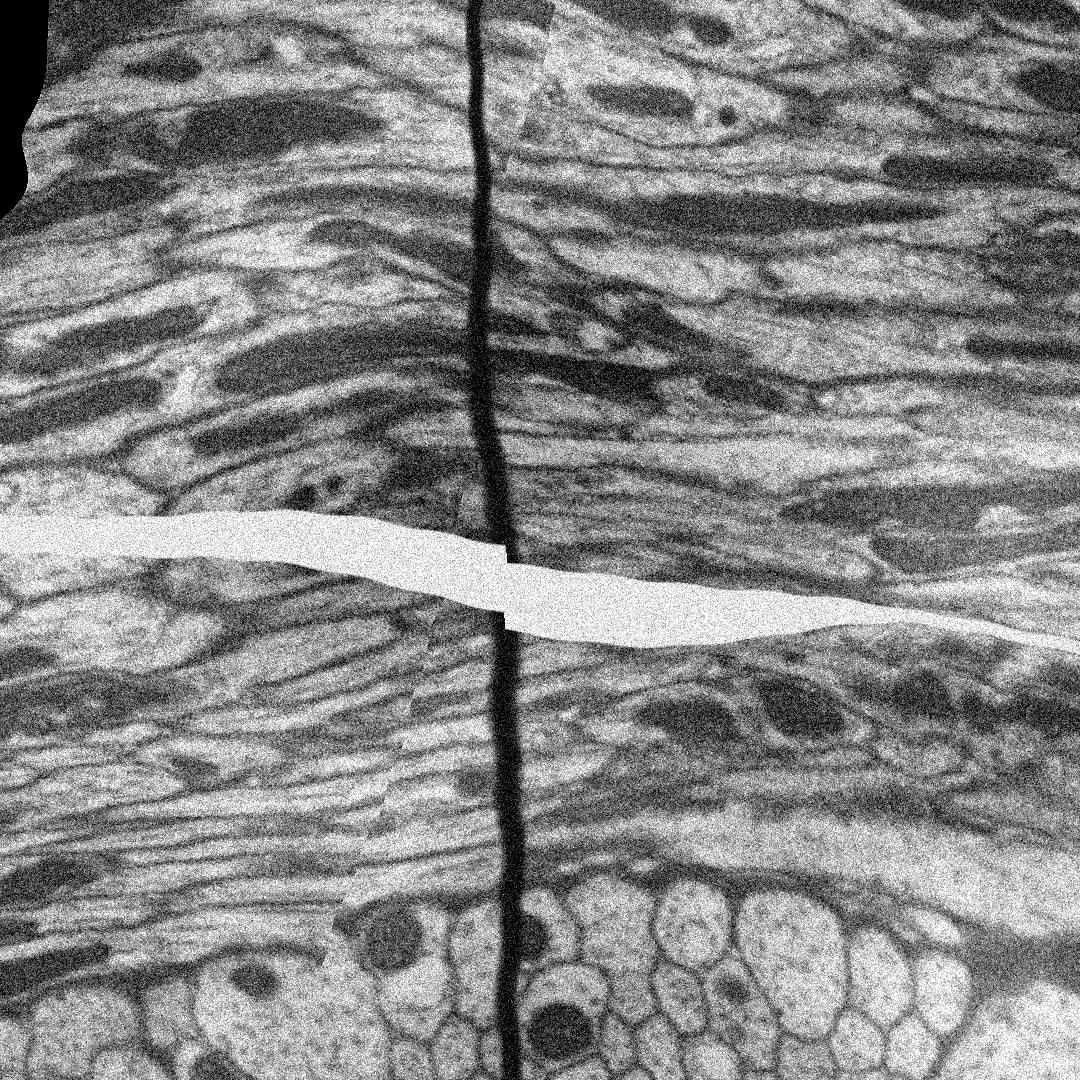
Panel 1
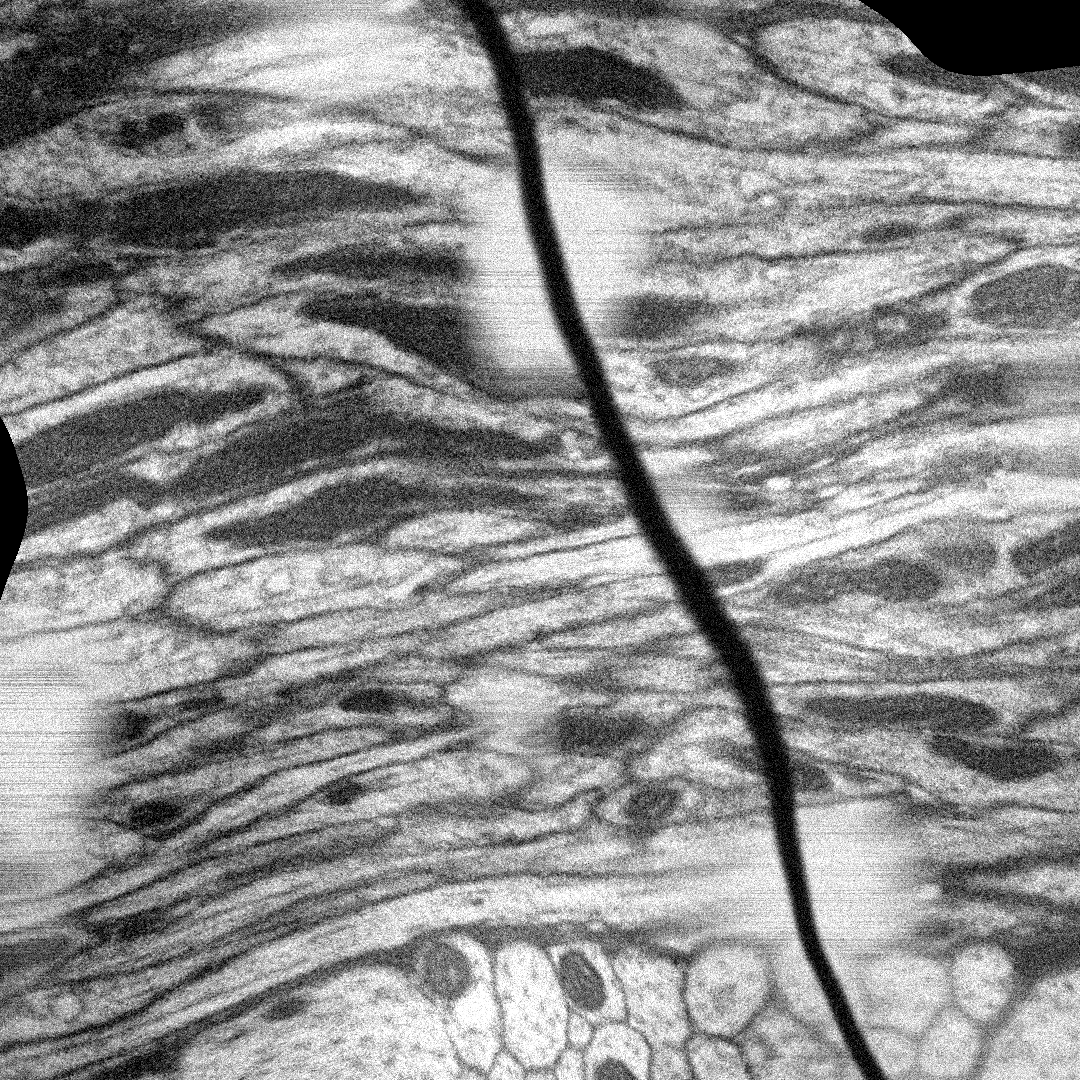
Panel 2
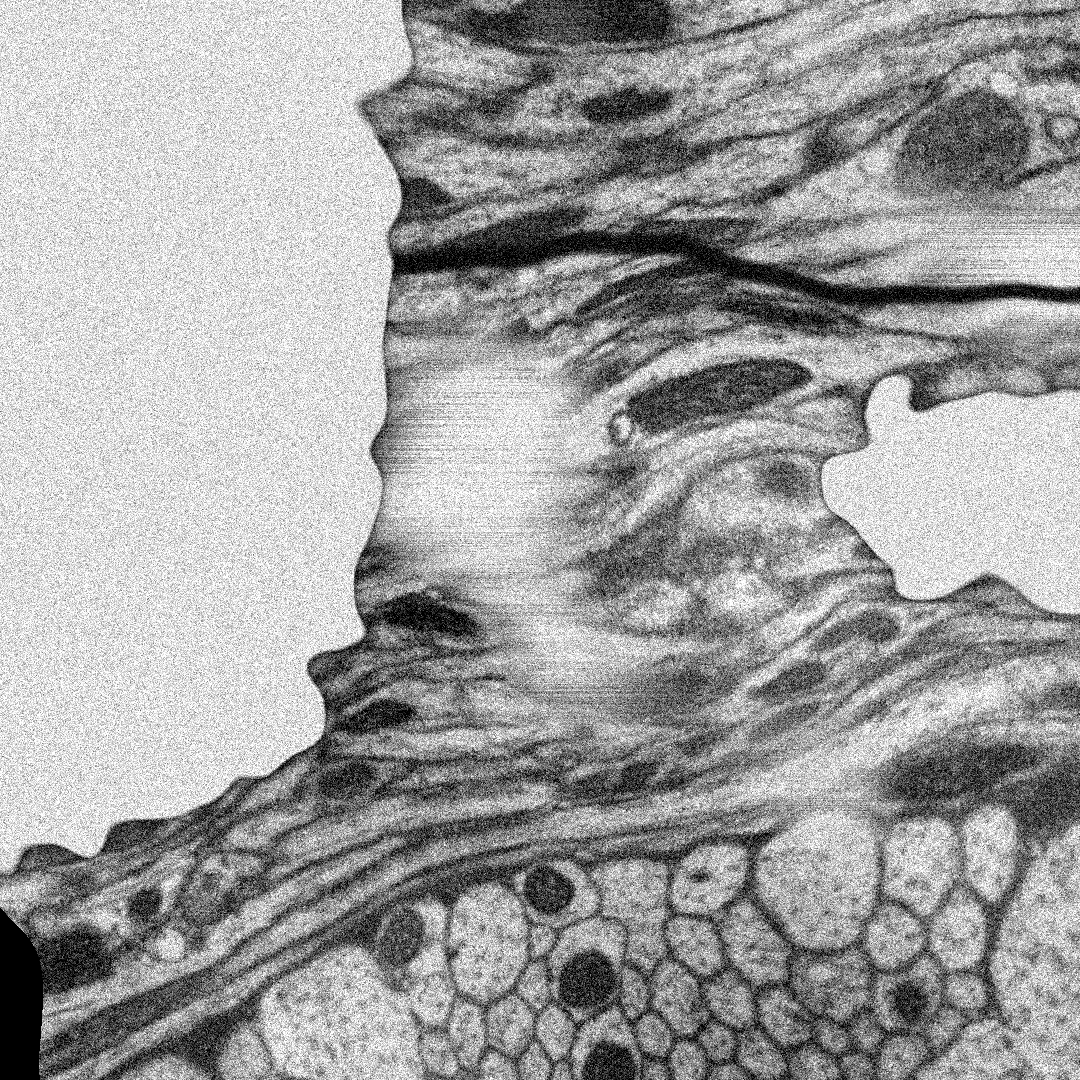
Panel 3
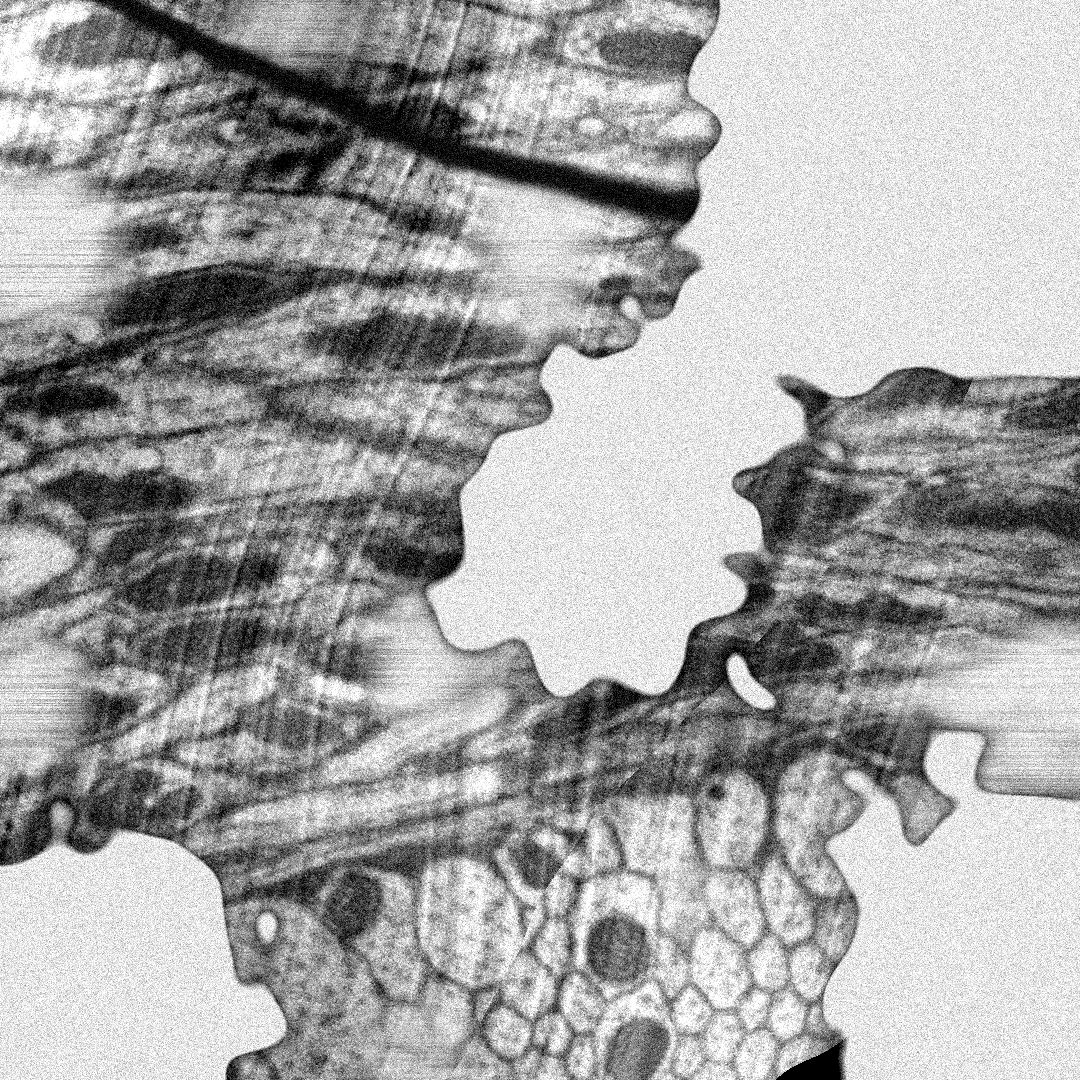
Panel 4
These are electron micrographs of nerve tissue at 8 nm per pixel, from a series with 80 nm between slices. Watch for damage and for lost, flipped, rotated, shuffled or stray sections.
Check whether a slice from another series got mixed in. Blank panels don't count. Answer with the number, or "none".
none

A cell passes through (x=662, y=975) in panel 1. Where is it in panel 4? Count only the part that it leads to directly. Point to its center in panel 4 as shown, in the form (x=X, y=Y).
(x=736, y=905)

